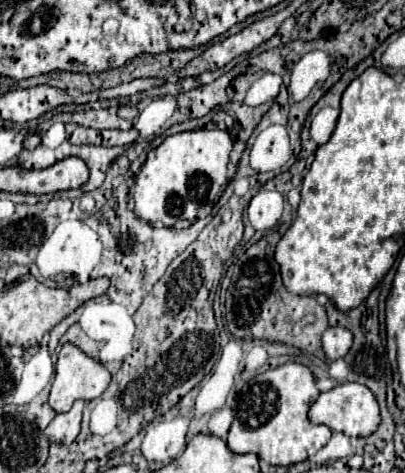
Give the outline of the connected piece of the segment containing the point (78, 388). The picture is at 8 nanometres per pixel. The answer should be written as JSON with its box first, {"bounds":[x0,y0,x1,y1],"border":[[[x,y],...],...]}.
{"bounds":[49,343,111,413],"border":[[[65,343],[59,351],[59,359],[55,365],[55,379],[53,379],[53,387],[51,387],[51,395],[49,395],[49,405],[57,411],[57,413],[65,413],[71,409],[73,401],[77,399],[95,399],[99,397],[111,383],[111,373],[93,357],[87,357],[77,345],[73,343]]]}

